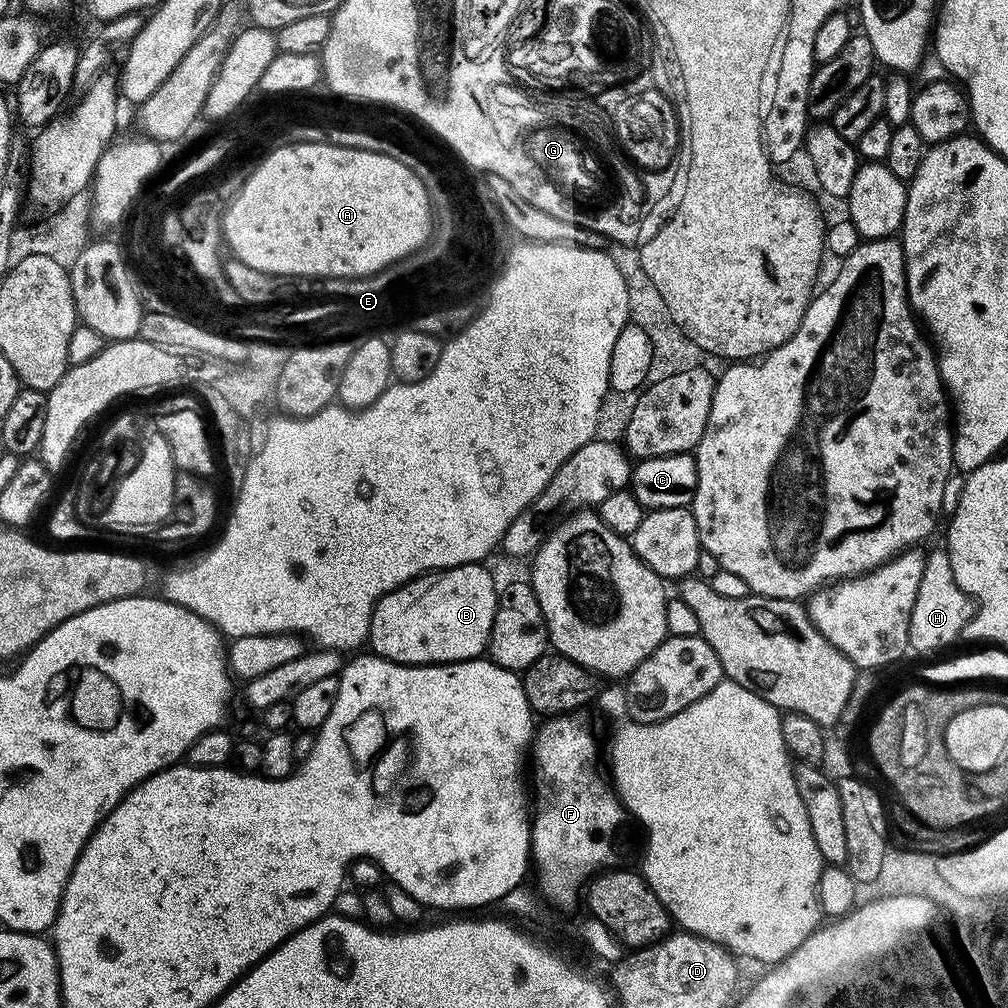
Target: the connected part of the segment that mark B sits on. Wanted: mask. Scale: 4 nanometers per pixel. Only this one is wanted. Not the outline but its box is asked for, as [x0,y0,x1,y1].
[368,564,499,664]

